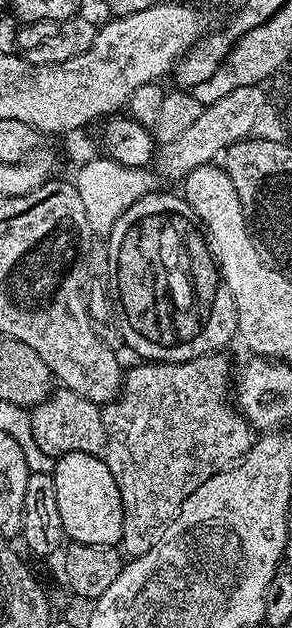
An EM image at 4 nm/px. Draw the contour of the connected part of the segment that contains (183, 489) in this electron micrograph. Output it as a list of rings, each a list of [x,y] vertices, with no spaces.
[[[223,353],[202,355],[193,361],[185,361],[184,363],[136,362],[136,367],[130,368],[128,366],[126,368],[118,399],[102,408],[103,424],[107,434],[105,458],[109,465],[109,473],[113,473],[113,481],[117,481],[117,489],[121,489],[121,501],[123,502],[123,541],[121,547],[128,556],[134,557],[149,553],[149,549],[158,539],[164,527],[175,518],[175,514],[181,509],[181,505],[187,500],[189,493],[193,493],[193,489],[205,485],[205,481],[209,481],[209,477],[226,471],[229,467],[234,467],[252,445],[253,428],[237,410],[236,404],[229,398],[229,388],[233,383],[233,367],[231,371],[231,363],[225,356],[226,354]]]

